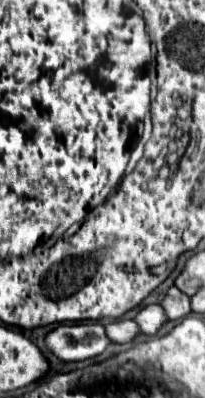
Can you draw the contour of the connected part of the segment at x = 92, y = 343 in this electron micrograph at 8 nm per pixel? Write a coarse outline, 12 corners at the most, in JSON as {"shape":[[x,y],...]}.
{"shape":[[61,324],[45,346],[65,362],[109,346],[101,324]]}

